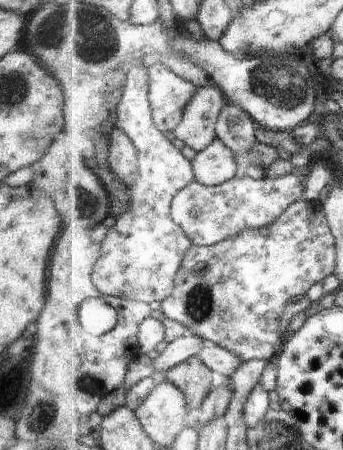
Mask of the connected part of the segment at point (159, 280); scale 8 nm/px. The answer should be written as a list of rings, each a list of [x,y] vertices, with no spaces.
[[[131,68],[125,93],[117,107],[122,134],[140,151],[140,178],[132,185],[131,209],[117,219],[102,243],[102,254],[94,267],[94,284],[106,295],[116,298],[164,302],[175,293],[177,276],[184,265],[193,240],[172,216],[172,202],[190,182],[196,181],[193,162],[175,147],[156,124],[150,95],[150,68]]]

